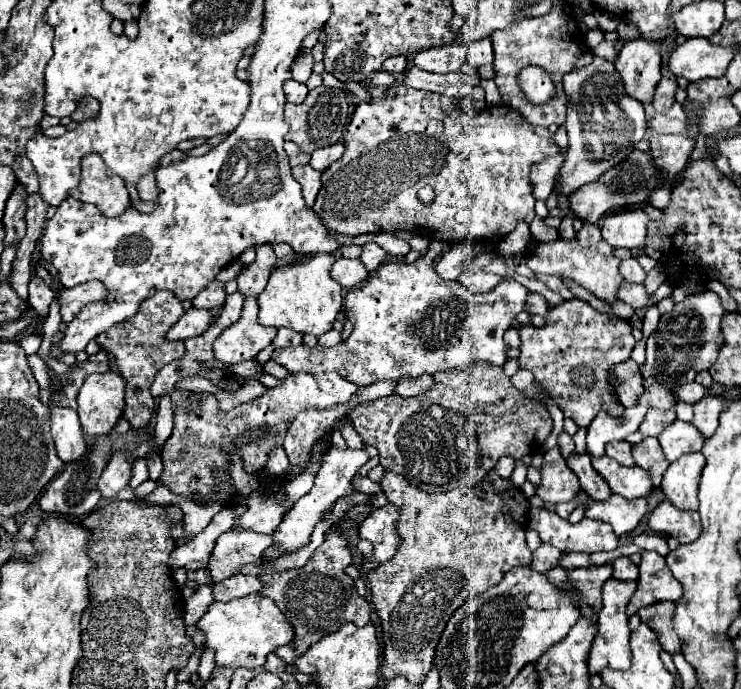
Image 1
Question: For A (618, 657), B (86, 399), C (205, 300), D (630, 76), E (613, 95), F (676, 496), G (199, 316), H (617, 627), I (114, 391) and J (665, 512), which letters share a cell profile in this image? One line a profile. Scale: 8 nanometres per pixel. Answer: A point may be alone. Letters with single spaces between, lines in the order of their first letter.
A H
B I
C
D
E
F
G
J

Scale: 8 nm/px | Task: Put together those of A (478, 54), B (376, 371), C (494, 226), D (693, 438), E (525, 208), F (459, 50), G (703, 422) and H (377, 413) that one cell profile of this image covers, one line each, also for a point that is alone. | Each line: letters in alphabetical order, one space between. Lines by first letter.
A
B
C E
D
F
G
H

